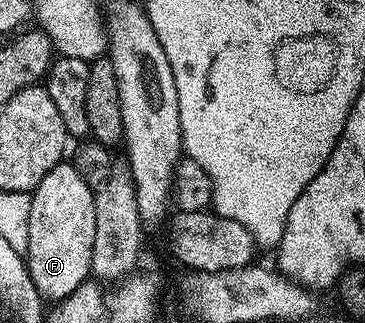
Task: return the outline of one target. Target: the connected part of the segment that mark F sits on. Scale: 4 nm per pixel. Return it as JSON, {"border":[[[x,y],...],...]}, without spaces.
{"border":[[[62,161],[55,165],[55,169],[51,169],[51,173],[47,173],[47,177],[43,177],[43,181],[39,181],[39,185],[32,188],[31,194],[33,200],[31,201],[31,213],[29,214],[29,228],[27,229],[27,245],[23,249],[23,258],[25,261],[25,267],[29,271],[31,281],[35,285],[35,289],[41,294],[42,300],[49,301],[60,301],[66,299],[68,295],[72,295],[73,292],[80,289],[81,284],[86,282],[91,275],[92,265],[92,246],[95,245],[95,199],[94,199],[94,188],[90,187],[88,181],[86,181],[77,168],[73,166],[72,162]]]}

